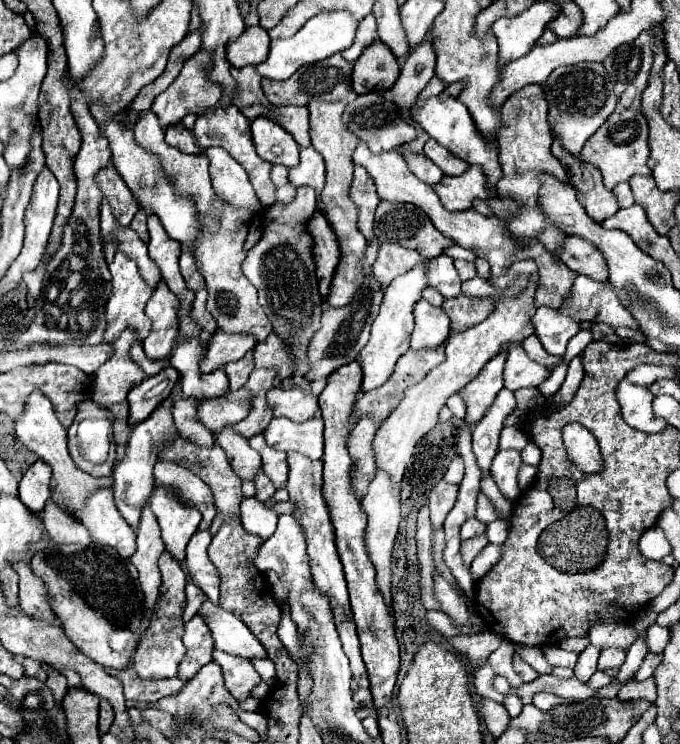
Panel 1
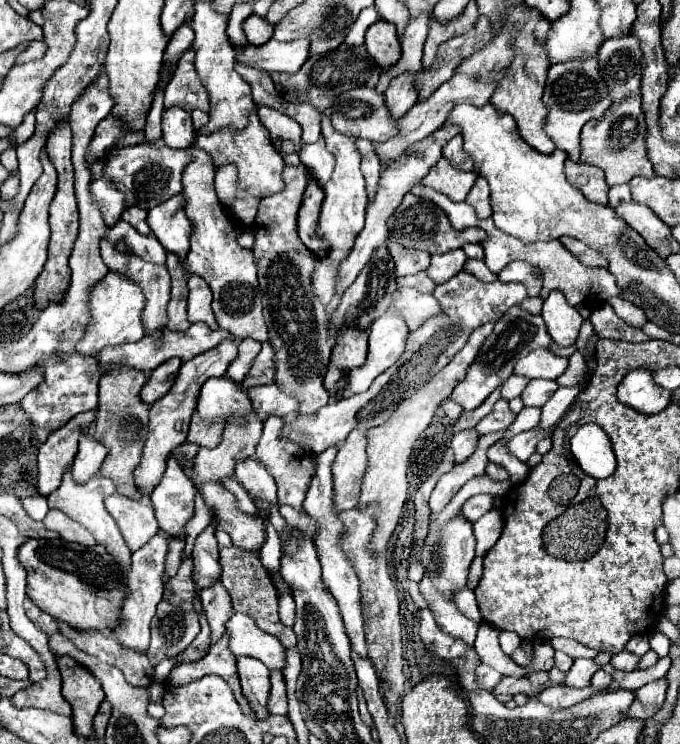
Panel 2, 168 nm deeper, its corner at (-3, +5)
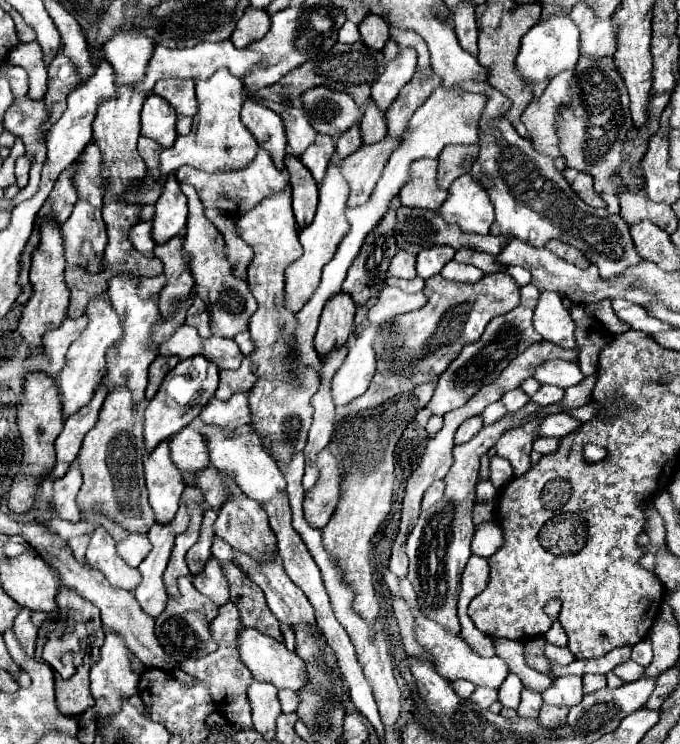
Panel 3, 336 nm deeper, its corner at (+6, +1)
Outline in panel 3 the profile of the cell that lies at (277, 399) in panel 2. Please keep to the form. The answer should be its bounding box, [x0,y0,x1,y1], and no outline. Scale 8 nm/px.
[201,391,251,431]

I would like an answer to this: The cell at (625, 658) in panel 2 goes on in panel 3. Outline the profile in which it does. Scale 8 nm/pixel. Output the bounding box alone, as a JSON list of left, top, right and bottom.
[613,661,645,683]

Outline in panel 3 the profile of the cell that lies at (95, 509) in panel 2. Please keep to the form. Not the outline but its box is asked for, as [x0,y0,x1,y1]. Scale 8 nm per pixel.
[87,525,141,589]

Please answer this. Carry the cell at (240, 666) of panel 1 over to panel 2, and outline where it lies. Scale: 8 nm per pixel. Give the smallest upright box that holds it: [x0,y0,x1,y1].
[238,657,270,719]

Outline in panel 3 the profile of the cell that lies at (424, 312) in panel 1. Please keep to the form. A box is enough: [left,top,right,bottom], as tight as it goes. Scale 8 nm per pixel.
[367,287,427,325]

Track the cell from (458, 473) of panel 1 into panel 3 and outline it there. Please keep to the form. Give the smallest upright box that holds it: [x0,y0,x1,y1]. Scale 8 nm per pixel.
[455,415,483,445]

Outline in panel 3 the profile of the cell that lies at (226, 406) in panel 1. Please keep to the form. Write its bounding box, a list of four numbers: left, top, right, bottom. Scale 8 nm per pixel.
[169,425,209,471]

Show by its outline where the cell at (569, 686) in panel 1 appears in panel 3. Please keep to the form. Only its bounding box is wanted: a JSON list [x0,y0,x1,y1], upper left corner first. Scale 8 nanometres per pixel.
[471,687,497,709]

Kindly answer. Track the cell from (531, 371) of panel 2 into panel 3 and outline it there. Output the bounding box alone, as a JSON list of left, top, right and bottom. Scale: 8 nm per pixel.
[533,359,583,389]

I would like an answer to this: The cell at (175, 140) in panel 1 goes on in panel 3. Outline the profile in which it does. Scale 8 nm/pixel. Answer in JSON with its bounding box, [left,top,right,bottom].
[141,93,177,147]

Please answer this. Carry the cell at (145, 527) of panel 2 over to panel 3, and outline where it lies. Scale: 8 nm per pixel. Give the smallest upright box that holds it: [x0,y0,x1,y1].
[117,533,151,567]

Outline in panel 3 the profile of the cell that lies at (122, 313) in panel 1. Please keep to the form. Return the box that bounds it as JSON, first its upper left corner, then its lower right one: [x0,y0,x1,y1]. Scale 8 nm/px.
[59,293,123,415]

